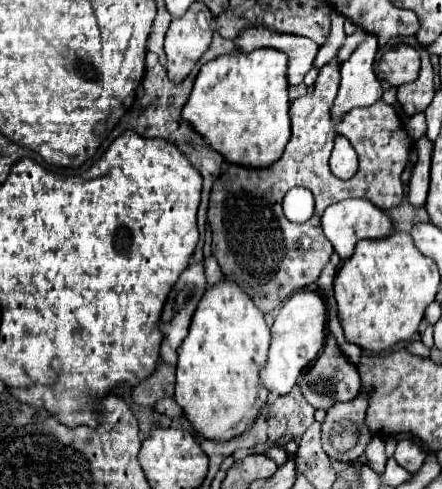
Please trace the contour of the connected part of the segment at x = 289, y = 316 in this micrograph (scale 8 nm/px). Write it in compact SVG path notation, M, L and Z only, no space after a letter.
M300 290L292 294L280 308L274 324L272 324L272 346L268 354L268 362L262 368L264 386L276 394L284 396L292 390L302 370L318 358L326 342L326 302L318 290Z

